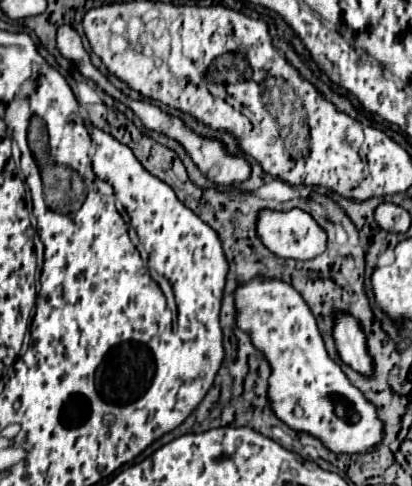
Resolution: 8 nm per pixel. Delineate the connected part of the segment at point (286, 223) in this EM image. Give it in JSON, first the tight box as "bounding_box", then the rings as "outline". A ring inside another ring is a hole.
{"bounding_box":[257,207,327,259],"outline":[[[293,207],[289,211],[261,209],[257,215],[257,235],[261,243],[279,257],[289,259],[315,259],[327,249],[327,231],[313,219],[311,213]]]}

